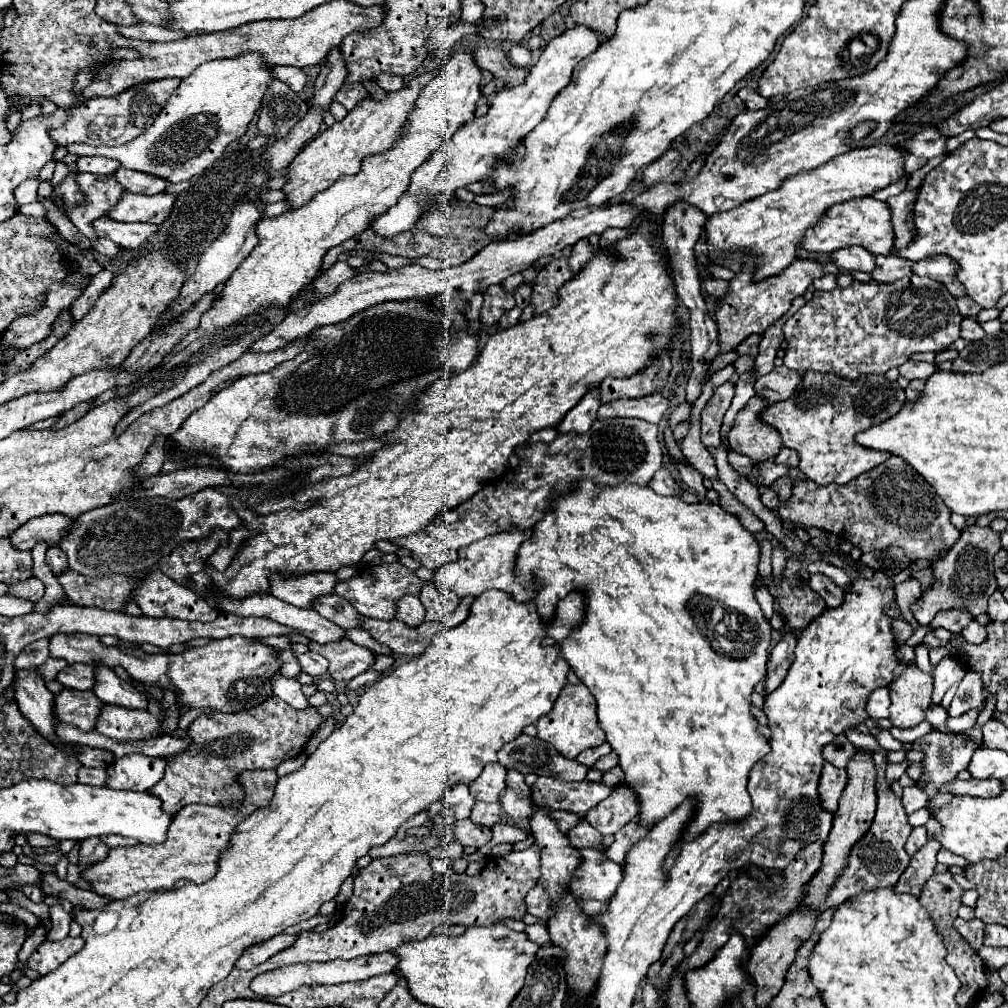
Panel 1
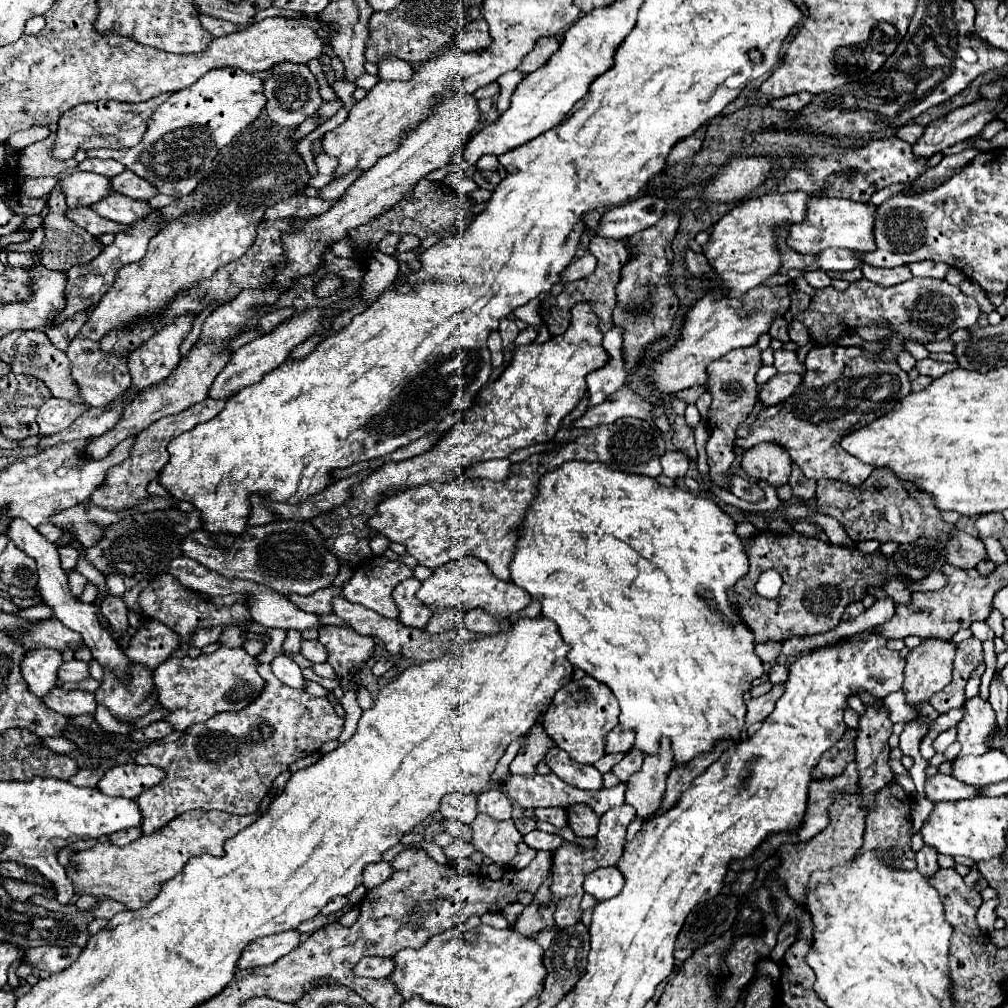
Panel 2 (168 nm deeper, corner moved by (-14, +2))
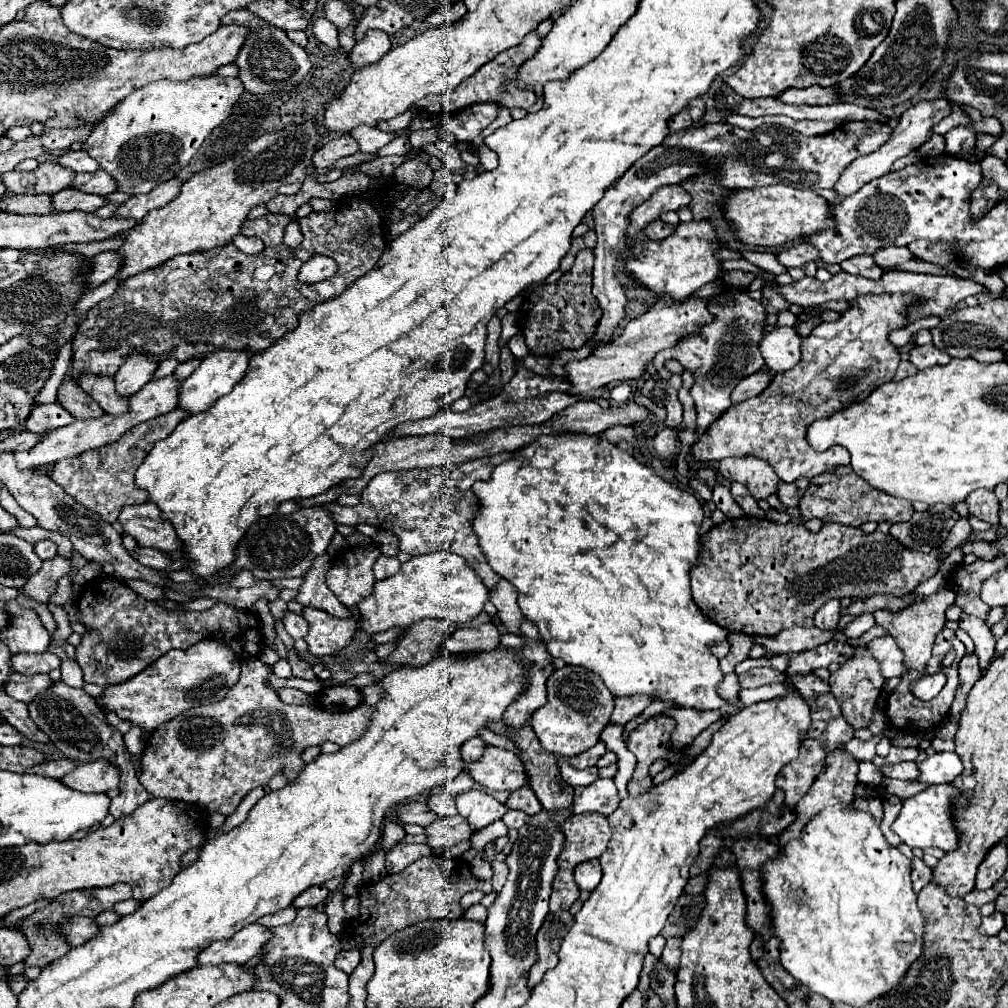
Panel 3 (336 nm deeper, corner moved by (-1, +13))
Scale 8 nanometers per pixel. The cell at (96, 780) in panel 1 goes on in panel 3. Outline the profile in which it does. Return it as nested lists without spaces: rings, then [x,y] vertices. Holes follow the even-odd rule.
[[[50,760],[50,762],[42,762],[36,764],[34,768],[30,768],[30,774],[40,774],[40,776],[48,776],[48,778],[62,778],[64,774],[68,774],[76,764],[72,760]]]

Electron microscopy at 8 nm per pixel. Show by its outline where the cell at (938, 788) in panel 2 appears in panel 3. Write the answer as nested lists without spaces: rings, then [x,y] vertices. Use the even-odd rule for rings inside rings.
[[[898,762],[898,764],[884,764],[880,772],[888,778],[898,778],[898,780],[916,780],[918,776],[918,766],[916,762]]]

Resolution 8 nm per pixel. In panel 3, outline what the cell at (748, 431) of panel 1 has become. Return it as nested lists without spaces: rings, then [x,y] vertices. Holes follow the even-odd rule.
[[[754,456],[720,460],[718,474],[730,482],[744,484],[754,500],[766,500],[778,490],[780,482],[780,478],[774,474],[774,468]]]

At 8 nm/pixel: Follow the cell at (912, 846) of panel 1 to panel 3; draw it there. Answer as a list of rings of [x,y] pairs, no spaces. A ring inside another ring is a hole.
[[[920,858],[912,860],[912,882],[914,882],[914,892],[920,892],[932,876],[932,868],[928,868]]]

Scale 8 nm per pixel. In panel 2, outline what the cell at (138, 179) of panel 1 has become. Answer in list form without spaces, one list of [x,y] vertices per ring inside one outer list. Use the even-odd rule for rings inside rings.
[[[123,171],[121,175],[113,177],[111,187],[117,193],[129,195],[133,199],[151,199],[159,193],[155,191],[155,187],[151,187],[151,183],[145,183],[145,179],[139,179],[139,175],[135,175],[133,171]]]

